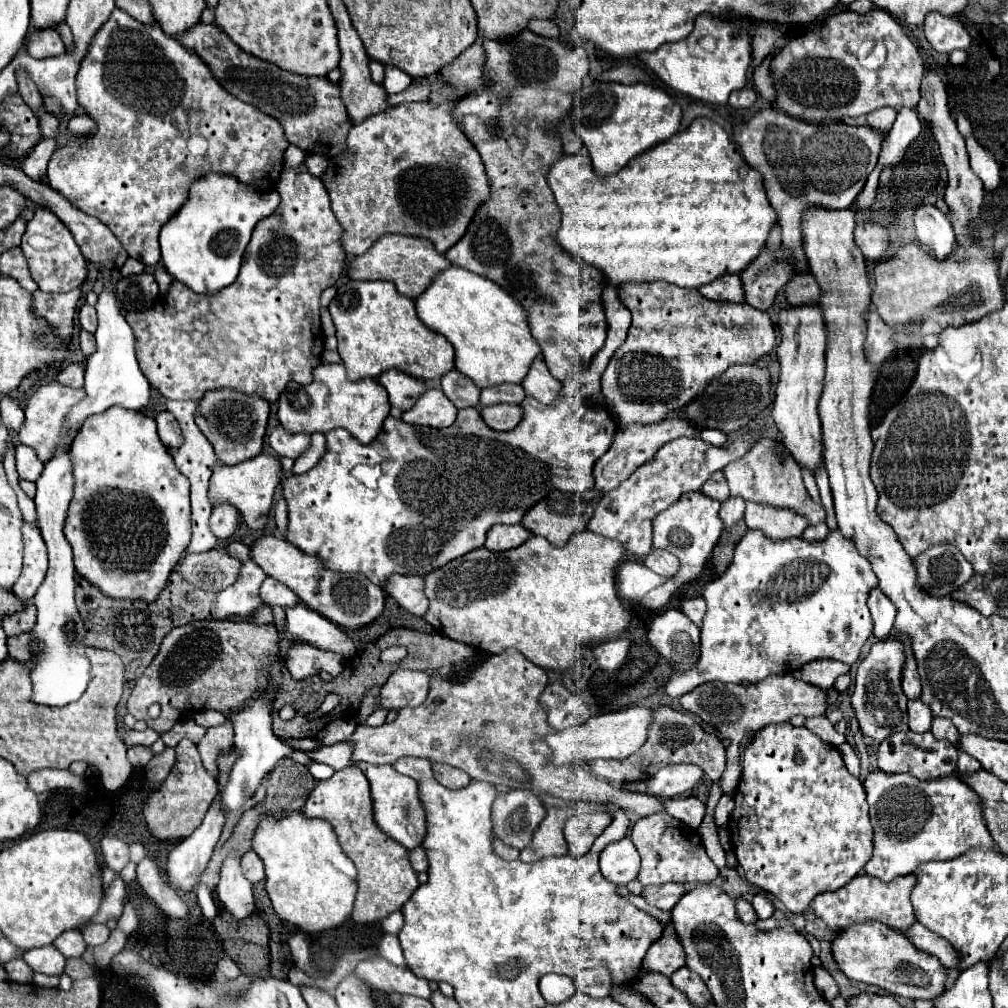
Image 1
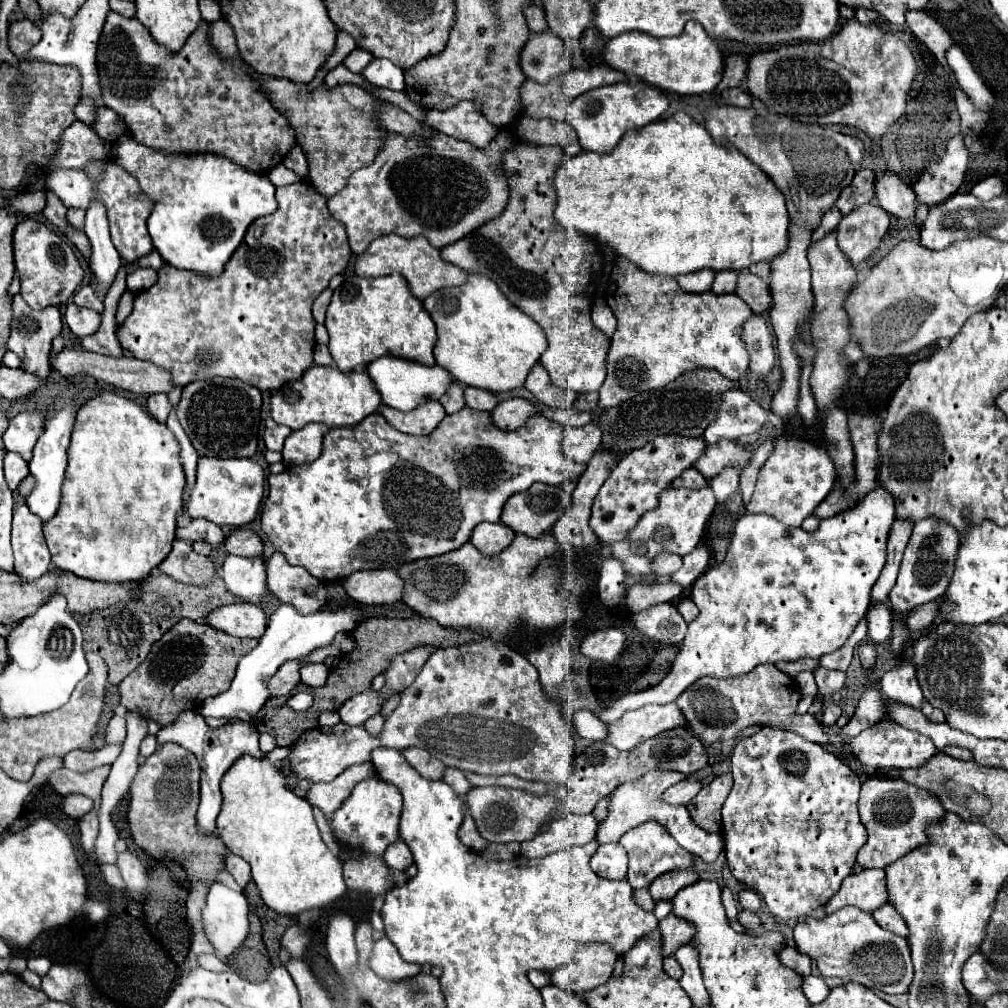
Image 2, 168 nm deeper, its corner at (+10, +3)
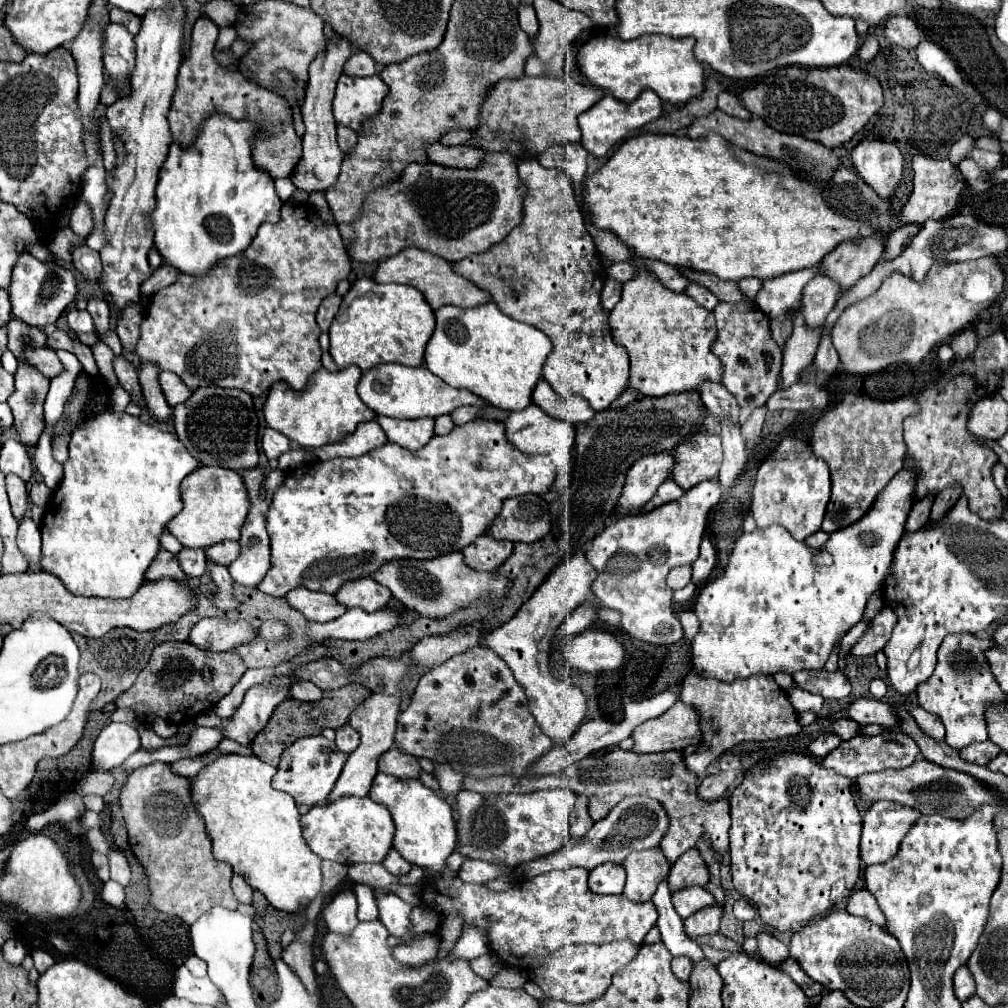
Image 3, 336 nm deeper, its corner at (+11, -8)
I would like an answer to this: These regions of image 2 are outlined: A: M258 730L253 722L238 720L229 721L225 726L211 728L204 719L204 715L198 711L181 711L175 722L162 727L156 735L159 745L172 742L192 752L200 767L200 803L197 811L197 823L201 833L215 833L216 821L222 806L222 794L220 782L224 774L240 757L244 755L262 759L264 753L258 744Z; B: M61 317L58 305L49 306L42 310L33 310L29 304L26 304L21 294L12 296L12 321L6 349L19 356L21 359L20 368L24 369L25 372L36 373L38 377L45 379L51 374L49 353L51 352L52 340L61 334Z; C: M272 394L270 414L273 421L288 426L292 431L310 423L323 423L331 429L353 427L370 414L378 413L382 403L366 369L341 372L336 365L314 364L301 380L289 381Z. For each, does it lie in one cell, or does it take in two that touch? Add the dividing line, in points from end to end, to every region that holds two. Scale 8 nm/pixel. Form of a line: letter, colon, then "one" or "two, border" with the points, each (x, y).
A: one
B: one
C: one

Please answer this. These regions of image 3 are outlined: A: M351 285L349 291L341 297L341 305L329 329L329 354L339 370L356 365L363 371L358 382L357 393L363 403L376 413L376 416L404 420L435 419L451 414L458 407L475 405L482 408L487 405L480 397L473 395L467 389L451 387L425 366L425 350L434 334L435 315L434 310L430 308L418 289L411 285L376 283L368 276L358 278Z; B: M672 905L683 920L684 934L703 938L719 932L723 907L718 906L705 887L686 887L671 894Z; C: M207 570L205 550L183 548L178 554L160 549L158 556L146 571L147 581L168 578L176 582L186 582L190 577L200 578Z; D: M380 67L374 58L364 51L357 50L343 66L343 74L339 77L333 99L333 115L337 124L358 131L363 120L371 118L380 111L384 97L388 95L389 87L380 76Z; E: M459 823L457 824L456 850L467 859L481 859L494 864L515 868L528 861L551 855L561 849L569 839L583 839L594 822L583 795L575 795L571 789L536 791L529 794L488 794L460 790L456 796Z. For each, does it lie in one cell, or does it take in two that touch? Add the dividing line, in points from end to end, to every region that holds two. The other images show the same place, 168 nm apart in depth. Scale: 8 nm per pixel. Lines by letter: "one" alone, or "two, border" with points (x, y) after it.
A: two, border (424, 365), (410, 366), (394, 362), (383, 362), (363, 372)
B: two, border (716, 905), (698, 910), (683, 920)
C: two, border (177, 554), (180, 566), (188, 578)
D: two, border (378, 72), (365, 76), (343, 74)
E: two, border (577, 795), (568, 818), (567, 839)

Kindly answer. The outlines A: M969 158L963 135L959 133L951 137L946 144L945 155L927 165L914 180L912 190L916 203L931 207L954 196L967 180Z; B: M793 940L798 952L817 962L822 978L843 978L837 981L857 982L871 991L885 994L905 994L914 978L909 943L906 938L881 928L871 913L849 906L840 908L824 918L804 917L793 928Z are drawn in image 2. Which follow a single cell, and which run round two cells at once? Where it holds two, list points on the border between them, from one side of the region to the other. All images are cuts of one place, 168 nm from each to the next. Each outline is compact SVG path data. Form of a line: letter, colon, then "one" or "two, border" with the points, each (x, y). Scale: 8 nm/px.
A: one
B: one

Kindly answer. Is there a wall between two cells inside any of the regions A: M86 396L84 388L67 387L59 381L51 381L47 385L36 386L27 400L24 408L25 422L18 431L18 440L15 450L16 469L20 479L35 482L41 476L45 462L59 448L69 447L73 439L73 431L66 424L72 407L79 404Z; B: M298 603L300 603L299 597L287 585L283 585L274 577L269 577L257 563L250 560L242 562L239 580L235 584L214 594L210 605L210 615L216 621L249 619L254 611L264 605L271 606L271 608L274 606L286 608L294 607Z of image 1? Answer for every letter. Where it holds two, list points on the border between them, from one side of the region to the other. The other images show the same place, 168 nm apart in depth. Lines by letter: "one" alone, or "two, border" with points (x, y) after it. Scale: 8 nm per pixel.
A: two, border (17, 443), (29, 446), (44, 463)
B: two, border (268, 576), (258, 588), (258, 597), (264, 604)

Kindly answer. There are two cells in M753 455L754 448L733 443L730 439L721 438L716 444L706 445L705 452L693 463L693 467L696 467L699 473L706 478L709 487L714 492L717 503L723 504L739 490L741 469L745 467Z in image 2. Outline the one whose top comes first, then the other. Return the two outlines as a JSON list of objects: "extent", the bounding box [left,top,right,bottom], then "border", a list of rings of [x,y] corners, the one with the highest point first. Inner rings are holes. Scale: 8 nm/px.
[{"extent":[693,438,754,481],"border":[[[721,438],[716,444],[706,445],[705,452],[693,463],[693,467],[710,481],[720,475],[722,468],[728,467],[728,464],[736,463],[743,469],[753,455],[754,448]]]},{"extent":[708,464,740,504],"border":[[[728,464],[728,467],[722,468],[720,475],[708,481],[718,504],[727,502],[739,490],[740,472],[738,464]]]}]

